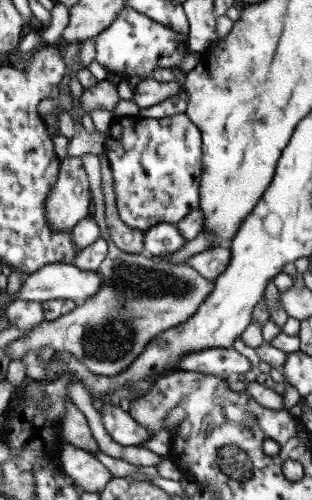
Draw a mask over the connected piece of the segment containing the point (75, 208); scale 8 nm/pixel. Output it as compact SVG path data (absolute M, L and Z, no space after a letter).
M79 157L59 159L55 183L43 202L50 231L70 231L89 214L90 198L88 179Z

